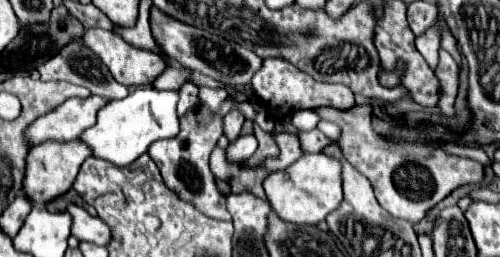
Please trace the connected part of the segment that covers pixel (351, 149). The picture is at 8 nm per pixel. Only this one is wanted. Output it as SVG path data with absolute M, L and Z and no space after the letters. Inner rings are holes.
M355 105L345 111L321 107L317 111L321 113L321 119L335 121L337 125L341 125L341 137L337 141L331 141L317 127L311 131L299 131L297 137L303 153L319 153L329 145L337 145L343 157L371 181L379 205L383 205L383 209L393 217L417 223L453 189L469 183L479 183L483 179L483 165L477 161L459 159L455 155L445 153L443 149L435 149L419 141L393 141L383 137L371 125L373 109L369 105Z

